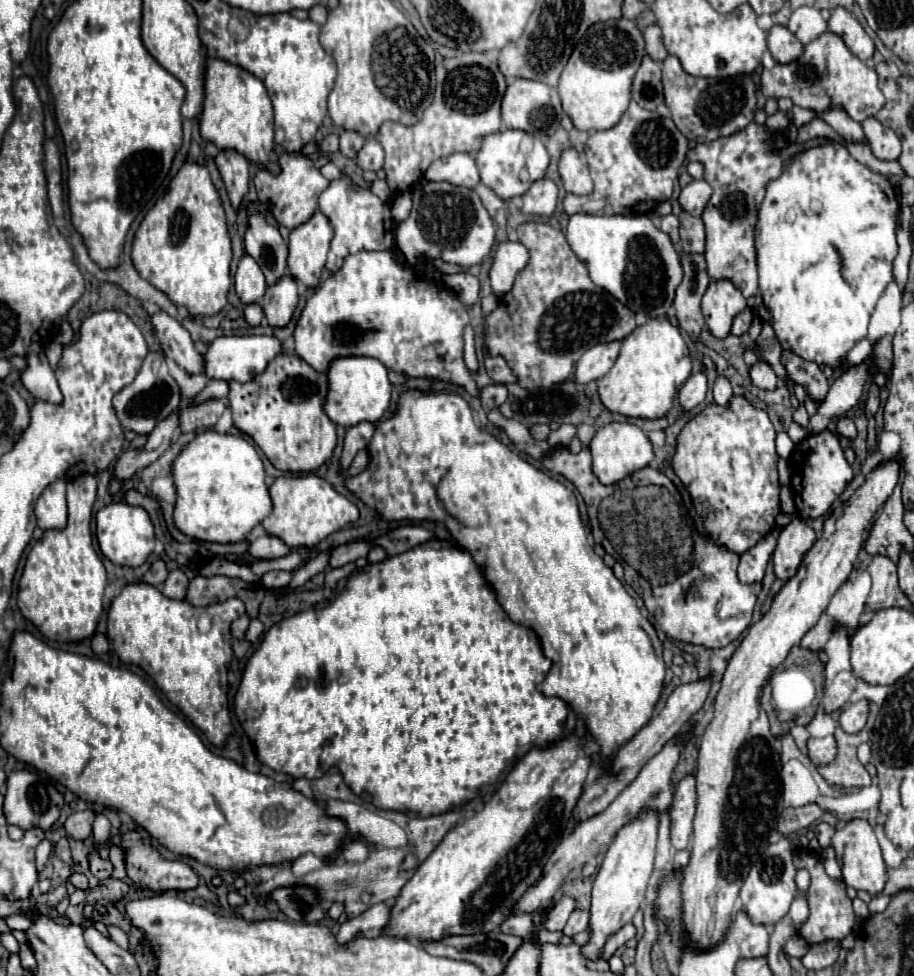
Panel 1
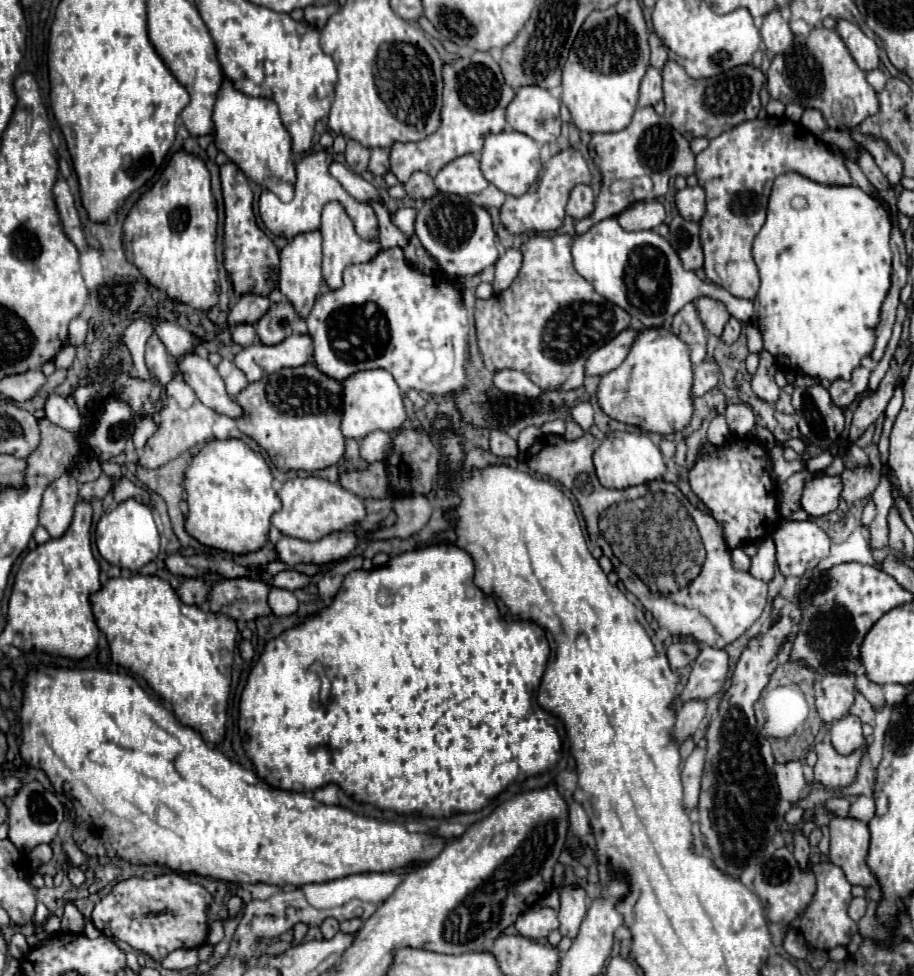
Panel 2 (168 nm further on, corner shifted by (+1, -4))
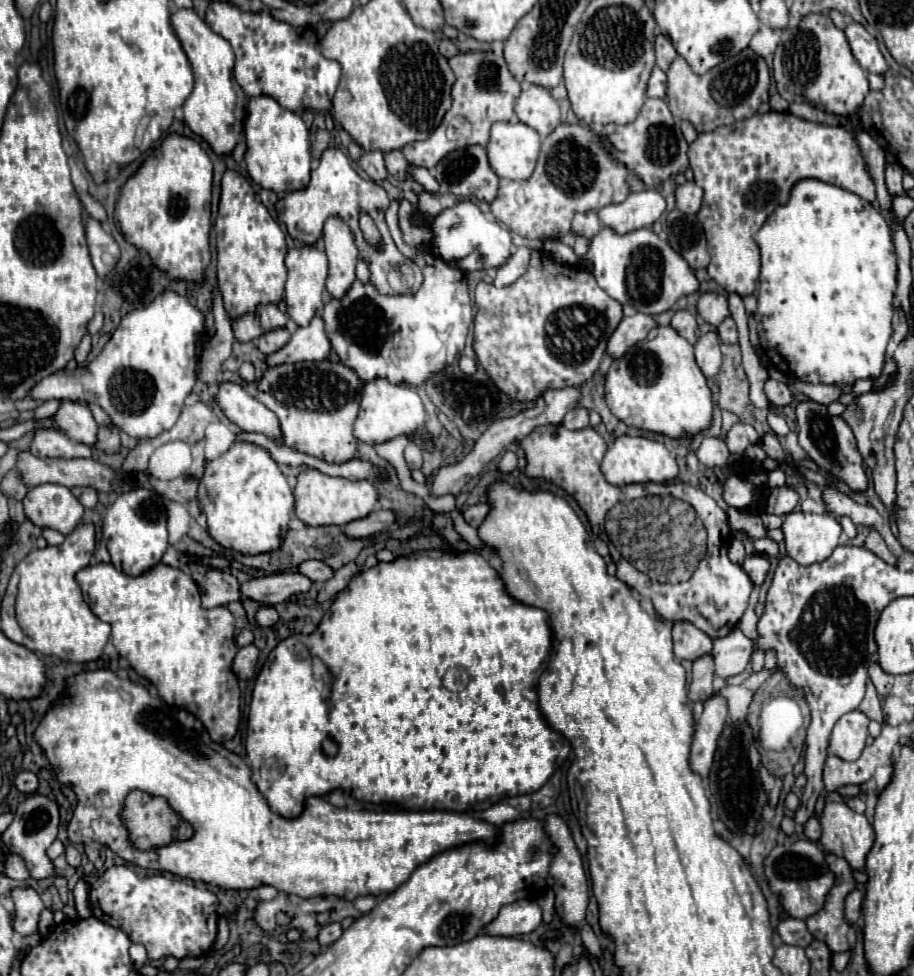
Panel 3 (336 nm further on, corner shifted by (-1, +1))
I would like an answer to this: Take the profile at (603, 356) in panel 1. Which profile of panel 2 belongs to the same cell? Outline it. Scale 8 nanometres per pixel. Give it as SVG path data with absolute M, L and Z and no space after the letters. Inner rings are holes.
M626 328L626 330L622 330L614 340L610 340L608 344L604 344L604 348L598 348L598 350L588 358L586 374L588 374L588 376L594 376L594 374L602 376L602 374L618 368L618 366L624 362L624 358L628 356L636 334L638 334L636 330Z

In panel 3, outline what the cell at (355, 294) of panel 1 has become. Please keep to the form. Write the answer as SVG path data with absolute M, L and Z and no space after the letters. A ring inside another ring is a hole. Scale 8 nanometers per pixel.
M392 201L388 211L386 211L386 223L390 227L390 235L396 243L396 247L424 273L424 285L410 295L382 295L370 281L362 283L356 279L348 293L342 299L332 299L330 303L324 305L324 325L326 333L332 345L332 351L340 357L340 361L354 369L356 375L362 381L372 381L376 377L386 377L390 383L404 383L404 385L424 385L430 375L436 375L438 371L446 369L460 353L464 351L466 345L466 335L468 327L472 323L472 301L468 297L468 283L466 277L460 269L450 267L446 261L442 261L434 253L424 253L418 247L410 247L402 239L402 229L398 225L398 201Z

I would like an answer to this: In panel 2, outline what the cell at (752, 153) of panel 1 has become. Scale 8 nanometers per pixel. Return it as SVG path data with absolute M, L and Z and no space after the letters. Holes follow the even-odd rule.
M756 118L750 122L738 124L736 128L712 138L708 148L696 154L696 178L698 178L698 184L706 192L706 214L700 220L700 240L702 240L704 258L706 258L704 272L710 282L726 288L736 298L752 300L758 292L760 278L758 278L758 268L754 264L754 258L752 258L752 240L766 220L766 206L768 206L772 182L780 174L786 174L786 172L798 172L826 186L852 186L852 178L846 168L844 156L834 152L830 144L818 140L808 128L804 128L802 124L794 124L788 118L766 118L766 120Z

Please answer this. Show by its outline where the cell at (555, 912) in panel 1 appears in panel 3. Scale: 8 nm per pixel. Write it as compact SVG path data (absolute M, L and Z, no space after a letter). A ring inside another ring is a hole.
M522 899L518 903L502 907L498 919L494 919L484 933L500 935L500 937L514 937L526 935L536 931L542 925L542 909L536 901Z

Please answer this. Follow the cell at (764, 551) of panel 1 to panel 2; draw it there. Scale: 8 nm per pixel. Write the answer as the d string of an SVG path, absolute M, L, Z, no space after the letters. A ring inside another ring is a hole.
M734 548L732 550L732 566L736 570L744 570L744 572L750 568L750 558L744 554L742 548Z

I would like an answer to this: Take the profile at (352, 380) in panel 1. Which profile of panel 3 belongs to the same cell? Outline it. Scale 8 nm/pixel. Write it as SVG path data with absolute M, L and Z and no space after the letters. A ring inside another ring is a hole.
M372 379L362 385L360 411L354 423L354 437L364 443L384 443L398 435L412 435L424 425L424 405L418 393L408 385L394 385L388 379Z

